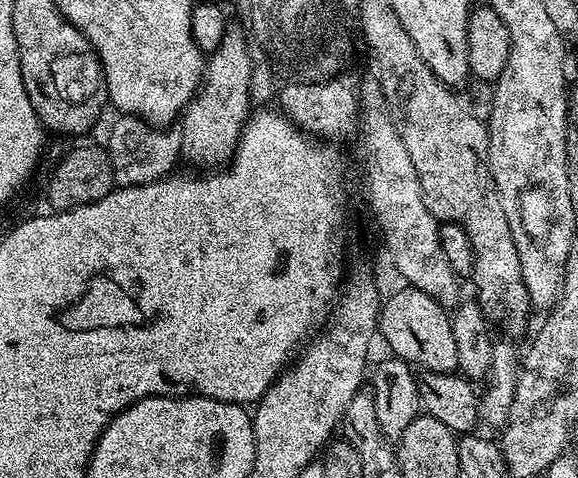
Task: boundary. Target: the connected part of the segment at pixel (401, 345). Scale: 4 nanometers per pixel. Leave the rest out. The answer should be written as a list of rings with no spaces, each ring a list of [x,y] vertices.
[[[403,286],[400,292],[382,301],[379,310],[378,335],[392,348],[400,360],[423,372],[454,373],[457,362],[457,342],[453,338],[453,326],[448,309],[429,294],[410,286]]]

